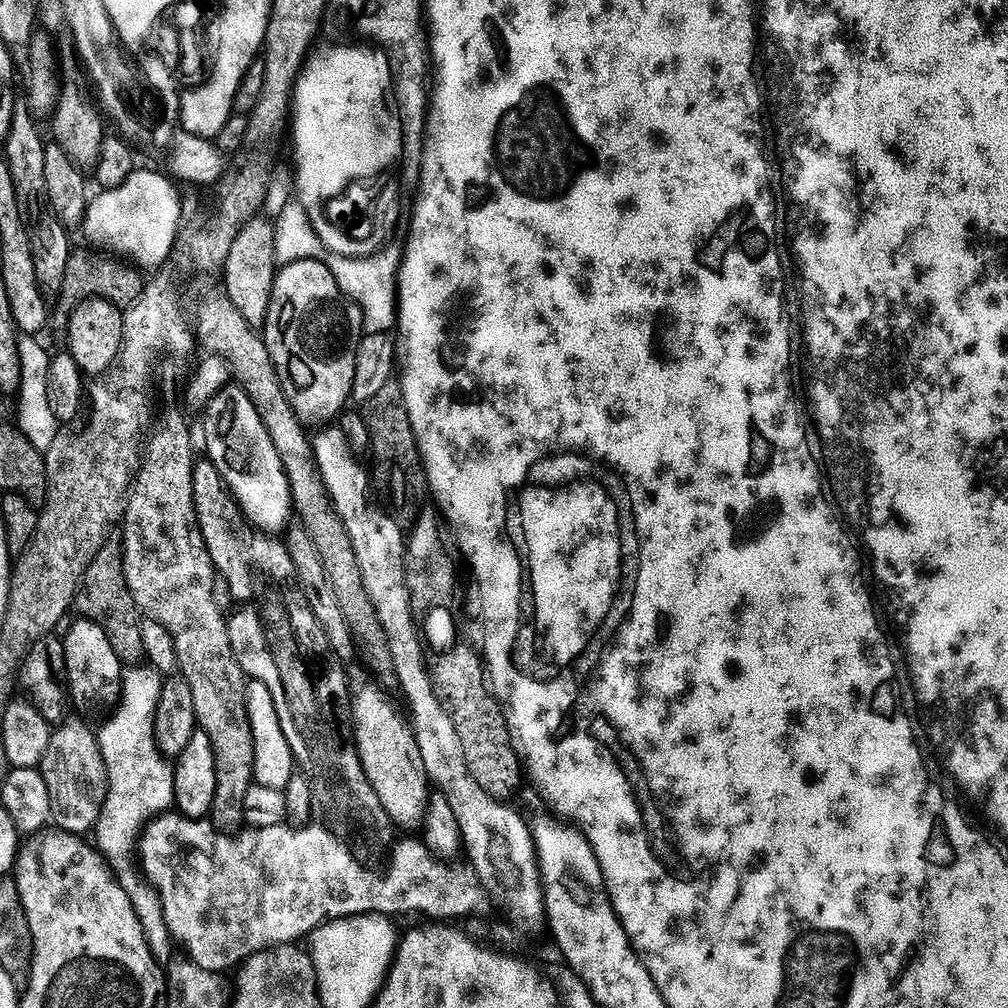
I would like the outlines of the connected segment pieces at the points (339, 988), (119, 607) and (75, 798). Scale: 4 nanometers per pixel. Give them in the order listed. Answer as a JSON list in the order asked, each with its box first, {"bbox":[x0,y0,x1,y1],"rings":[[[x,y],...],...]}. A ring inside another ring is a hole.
[{"bbox":[313,915,398,993],"rings":[[[379,915],[350,916],[324,924],[324,932],[316,936],[316,959],[313,960],[313,964],[320,964],[317,980],[324,980],[324,992],[344,992],[344,984],[356,984],[356,988],[368,988],[368,992],[379,993],[394,963],[398,945],[398,932],[392,929],[392,924],[389,917]]]},{"bbox":[74,531,145,667],"rings":[[[121,531],[111,532],[100,552],[94,558],[91,566],[86,570],[79,587],[74,603],[75,611],[83,619],[88,619],[101,624],[107,631],[112,641],[112,651],[125,667],[139,667],[145,659],[145,651],[142,646],[142,630],[130,611],[135,611],[133,596],[125,582],[123,572],[123,538]],[[133,622],[133,626],[128,626]]]},{"bbox":[40,718,107,835],"rings":[[[77,718],[68,722],[53,733],[53,744],[47,749],[42,759],[40,780],[48,794],[51,809],[55,815],[66,817],[57,819],[57,827],[64,832],[87,835],[93,831],[100,817],[102,803],[106,799],[107,776],[97,746],[97,733]]]}]

